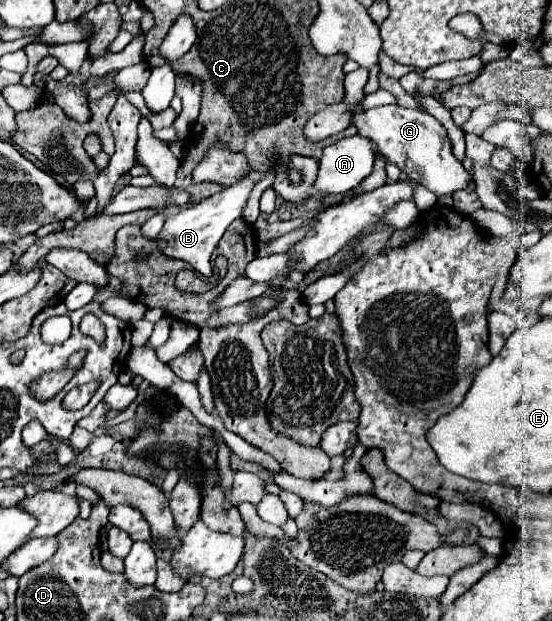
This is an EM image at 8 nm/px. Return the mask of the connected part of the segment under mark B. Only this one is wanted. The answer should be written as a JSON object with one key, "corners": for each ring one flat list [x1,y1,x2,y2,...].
{"corners":[[247,177,243,179,241,183,225,189,225,191,219,191,217,195,209,197,209,199,203,199,199,201,197,205,189,205,189,207,181,207,179,213,167,217,163,229,161,229,161,235,155,239,155,245,157,245,157,251,163,253,165,257,171,257,171,259,181,259,181,261,187,261,201,277,211,277,213,273,213,267,211,267,211,253,213,249,217,247,219,239,223,237,225,229,241,217,241,211,247,203,247,197,251,193,251,189,255,187,255,177]]}

